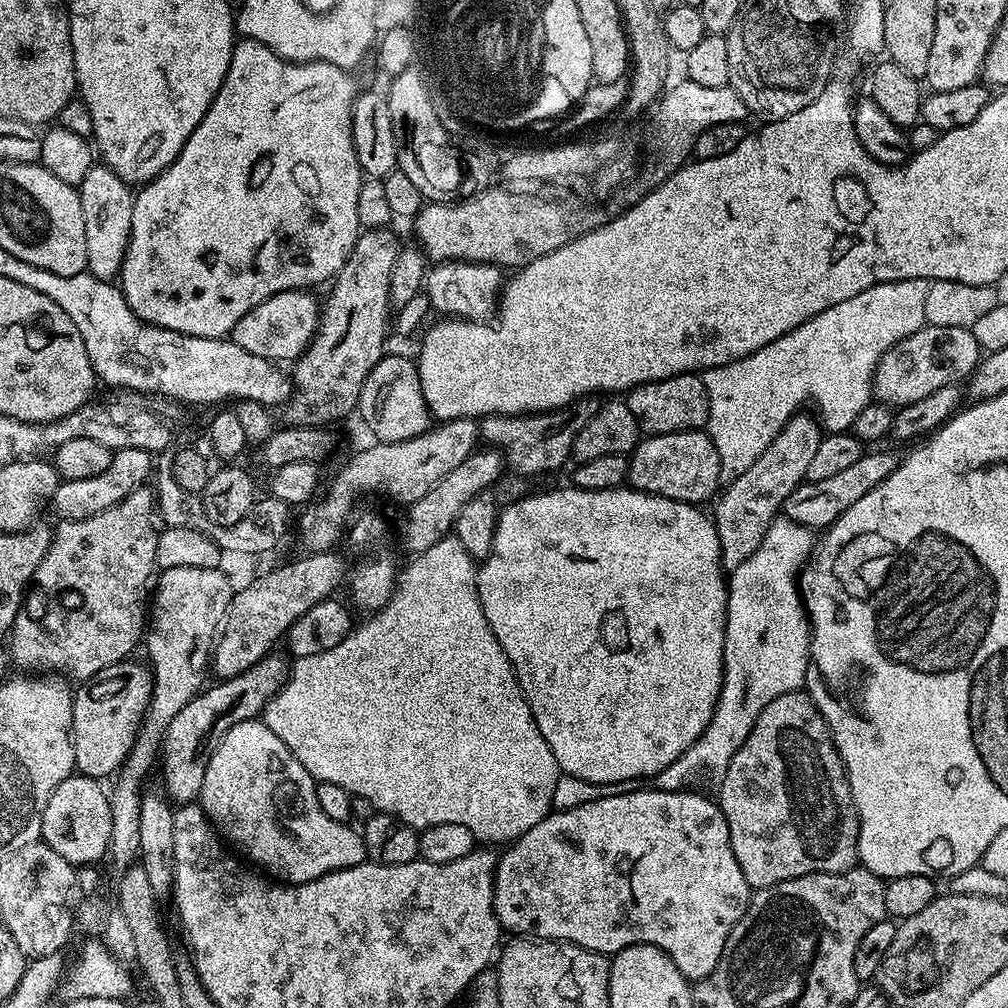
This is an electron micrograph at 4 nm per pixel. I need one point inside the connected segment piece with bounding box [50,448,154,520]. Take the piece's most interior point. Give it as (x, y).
(80, 498)

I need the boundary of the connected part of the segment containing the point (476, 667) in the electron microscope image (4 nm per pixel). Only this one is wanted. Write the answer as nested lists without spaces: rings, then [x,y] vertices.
[[[454,534],[442,537],[438,542],[434,542],[434,546],[430,546],[430,550],[413,555],[412,560],[398,576],[398,587],[392,594],[391,600],[385,608],[380,611],[371,613],[367,617],[365,624],[357,623],[349,632],[348,636],[338,645],[334,646],[334,650],[326,650],[326,654],[310,654],[309,656],[298,656],[291,661],[290,675],[276,697],[264,707],[262,719],[265,726],[270,730],[274,730],[274,734],[278,734],[278,738],[282,738],[282,742],[294,754],[294,758],[298,758],[298,762],[302,762],[302,766],[312,775],[313,780],[325,784],[326,782],[334,782],[334,786],[342,786],[346,791],[351,792],[353,796],[361,796],[362,798],[370,798],[370,802],[374,802],[377,812],[385,812],[391,816],[398,817],[402,822],[406,822],[410,827],[417,830],[423,830],[430,826],[438,826],[441,822],[455,822],[457,826],[466,826],[466,830],[470,830],[470,834],[476,836],[477,841],[484,842],[489,840],[492,844],[507,845],[509,842],[517,840],[522,834],[526,834],[526,830],[530,830],[530,826],[538,826],[538,822],[542,822],[542,818],[546,818],[548,813],[553,811],[554,804],[552,799],[556,796],[556,787],[562,781],[562,773],[558,762],[554,758],[554,754],[550,754],[550,746],[546,746],[546,738],[542,738],[542,730],[538,730],[538,722],[534,722],[530,706],[524,697],[524,691],[520,689],[520,683],[516,677],[516,671],[512,668],[510,658],[506,658],[506,654],[502,650],[502,646],[498,646],[498,638],[494,638],[494,630],[490,630],[490,622],[486,622],[486,618],[482,614],[482,602],[478,598],[478,586],[476,585],[476,573],[478,571],[477,561],[473,560],[462,542]]]

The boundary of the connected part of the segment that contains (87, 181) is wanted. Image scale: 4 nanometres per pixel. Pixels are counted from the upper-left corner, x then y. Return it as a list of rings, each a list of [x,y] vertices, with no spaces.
[[[94,166],[78,186],[82,202],[82,223],[86,225],[87,271],[100,280],[119,277],[120,267],[130,242],[130,226],[134,214],[133,189],[114,170],[107,166]]]

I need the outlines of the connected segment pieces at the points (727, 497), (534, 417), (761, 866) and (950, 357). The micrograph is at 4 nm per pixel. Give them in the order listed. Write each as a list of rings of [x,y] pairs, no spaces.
[[[804,415],[791,416],[774,442],[770,442],[770,446],[766,446],[766,450],[758,454],[758,462],[754,462],[750,470],[730,481],[719,493],[715,501],[714,523],[720,543],[720,562],[725,569],[737,568],[749,560],[754,550],[762,546],[765,534],[777,523],[776,515],[781,515],[790,494],[805,483],[810,461],[824,440],[825,433],[815,415]]]
[[[585,396],[567,404],[565,408],[555,408],[553,412],[533,412],[523,416],[485,416],[479,421],[480,440],[485,445],[500,449],[504,453],[507,467],[521,476],[542,476],[553,474],[564,463],[569,463],[574,438],[590,418],[600,408],[601,401],[596,396]]]
[[[807,691],[782,694],[778,698],[774,698],[774,702],[770,702],[770,706],[766,706],[766,710],[762,710],[762,714],[758,714],[758,722],[754,722],[754,730],[750,730],[750,734],[744,745],[738,750],[738,754],[734,754],[734,758],[730,758],[730,766],[724,772],[723,778],[719,780],[718,788],[720,788],[718,803],[726,818],[726,826],[730,830],[730,846],[734,850],[734,858],[738,858],[738,866],[742,866],[742,874],[746,874],[749,889],[769,888],[783,880],[802,878],[806,874],[815,872],[846,872],[857,863],[856,847],[858,846],[860,820],[856,816],[852,791],[848,785],[848,775],[844,772],[844,763],[832,741],[828,723],[816,709],[816,703],[810,699]]]
[[[929,324],[882,354],[872,379],[872,391],[879,403],[889,406],[918,402],[918,398],[934,394],[938,386],[967,381],[981,359],[982,353],[971,328]]]

